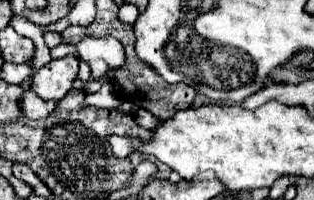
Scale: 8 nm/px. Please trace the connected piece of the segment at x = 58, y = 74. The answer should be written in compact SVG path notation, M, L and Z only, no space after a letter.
M65 56L59 60L51 60L39 72L33 74L33 90L43 100L59 100L63 98L79 78L79 58Z

